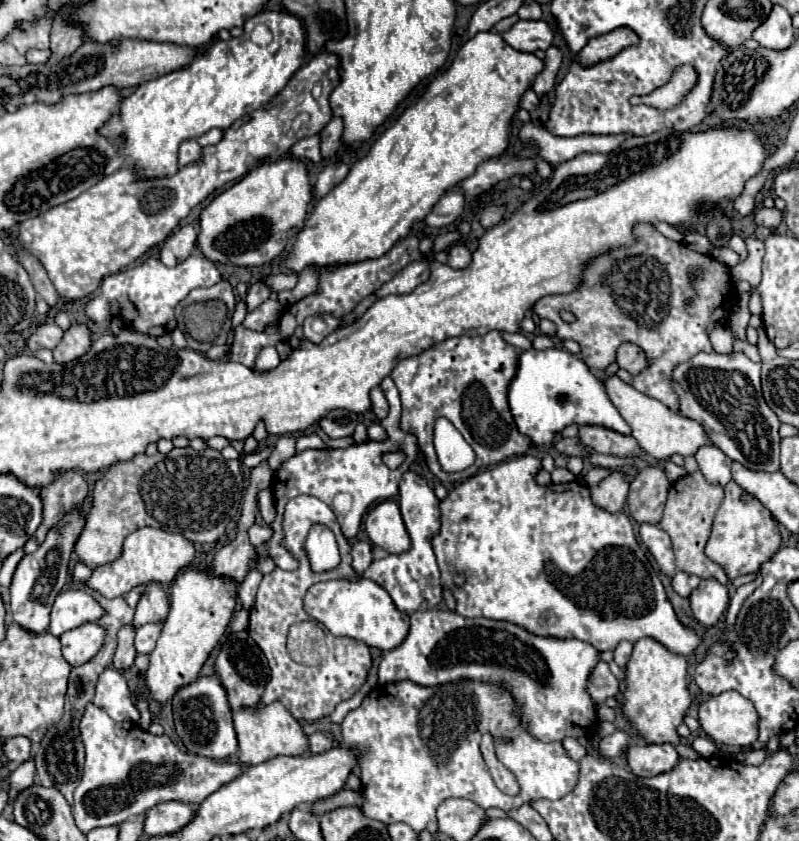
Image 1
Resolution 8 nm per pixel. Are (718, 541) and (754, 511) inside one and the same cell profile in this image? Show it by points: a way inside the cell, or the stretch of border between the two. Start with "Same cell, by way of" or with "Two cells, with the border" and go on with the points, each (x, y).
Same cell, by way of (733, 529)

